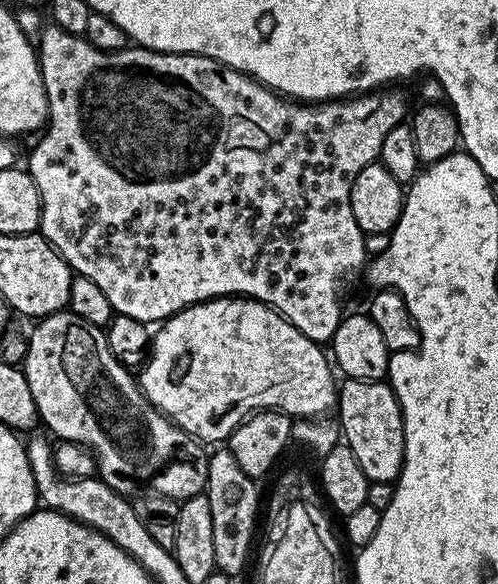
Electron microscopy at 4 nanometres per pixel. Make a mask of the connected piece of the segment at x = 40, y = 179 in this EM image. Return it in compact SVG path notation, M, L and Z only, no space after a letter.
M53 23L48 24L39 41L37 37L37 56L49 120L42 130L43 138L32 147L25 168L33 183L37 183L38 232L67 260L78 276L93 279L93 283L101 287L115 313L129 315L129 319L144 323L162 323L189 305L238 295L270 305L290 325L297 327L301 335L320 343L330 342L345 316L343 296L351 285L350 277L354 273L362 274L369 260L368 238L353 215L351 185L366 165L379 161L385 135L389 135L393 127L404 124L408 113L407 101L399 90L402 88L384 87L337 101L304 103L288 99L246 73L196 53L156 53L154 49L142 47L107 52L99 50L84 36L74 37Z

